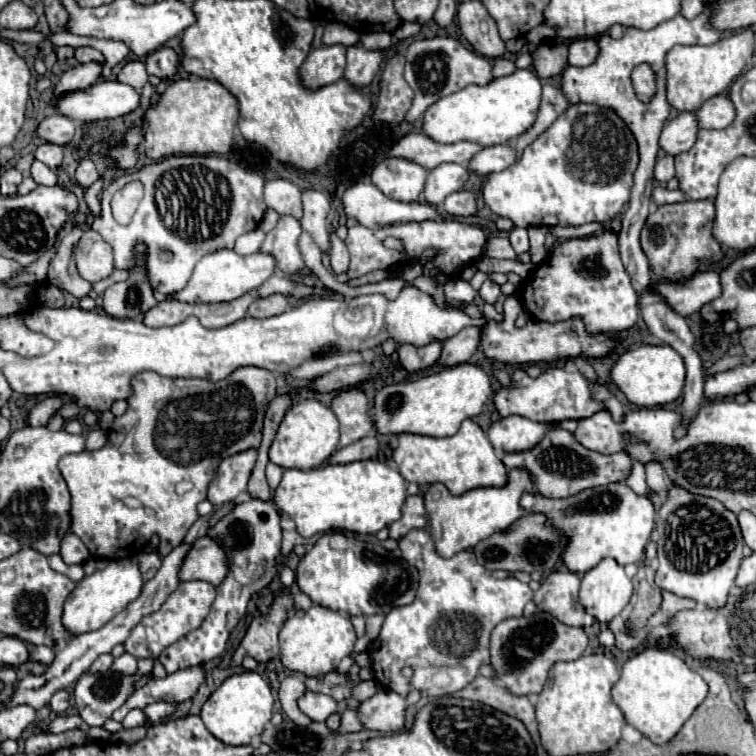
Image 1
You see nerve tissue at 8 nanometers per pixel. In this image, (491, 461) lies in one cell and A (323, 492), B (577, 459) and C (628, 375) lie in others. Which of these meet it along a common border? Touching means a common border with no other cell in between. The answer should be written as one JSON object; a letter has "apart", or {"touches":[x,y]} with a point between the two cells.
{"A":{"touches":[400,472]},"B":{"touches":[501,461]},"C":"apart"}

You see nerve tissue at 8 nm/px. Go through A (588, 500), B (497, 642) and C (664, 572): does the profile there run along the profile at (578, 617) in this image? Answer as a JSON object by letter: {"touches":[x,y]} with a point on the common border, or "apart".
{"A":{"touches":[570,571]},"B":{"touches":[559,619]},"C":"apart"}

